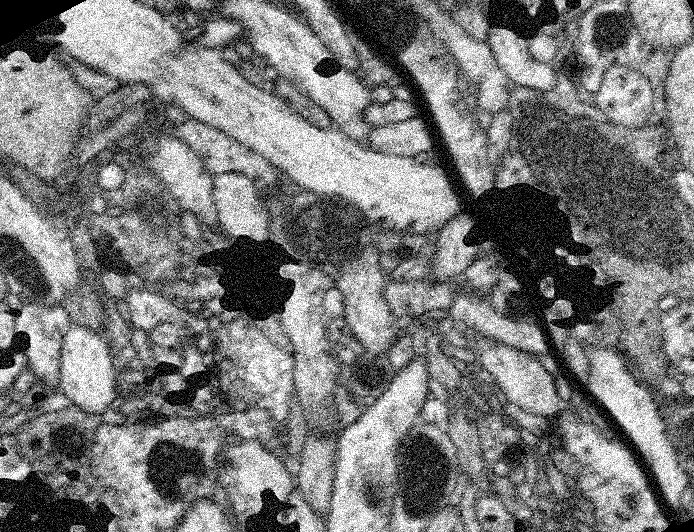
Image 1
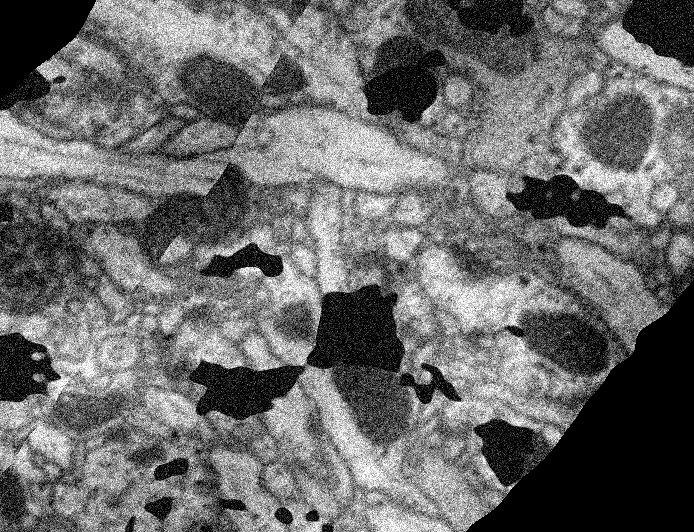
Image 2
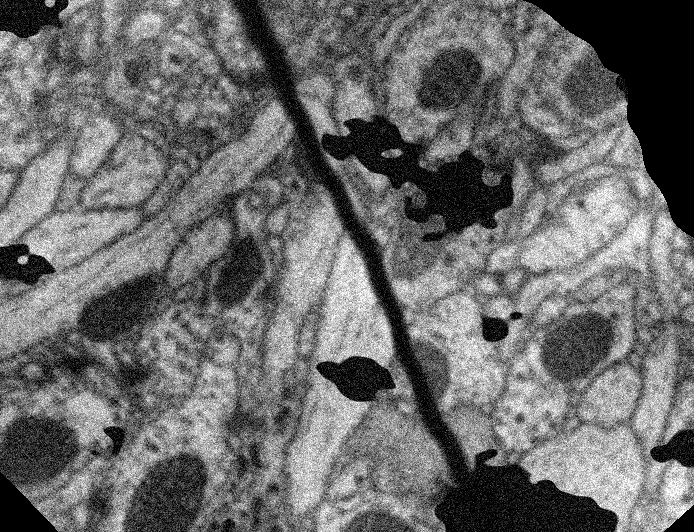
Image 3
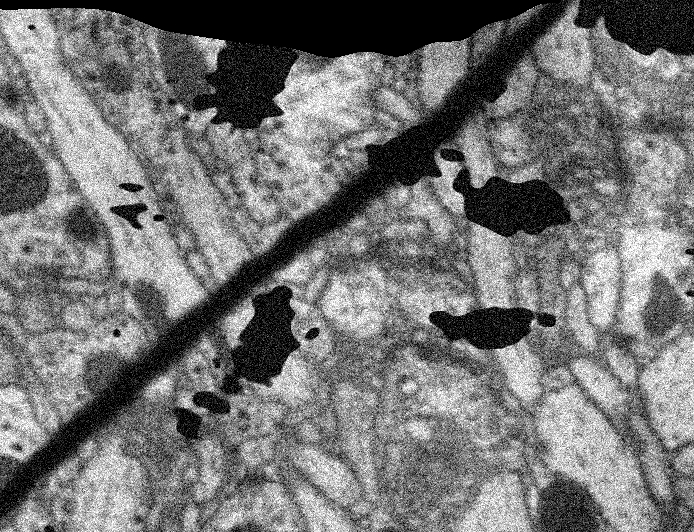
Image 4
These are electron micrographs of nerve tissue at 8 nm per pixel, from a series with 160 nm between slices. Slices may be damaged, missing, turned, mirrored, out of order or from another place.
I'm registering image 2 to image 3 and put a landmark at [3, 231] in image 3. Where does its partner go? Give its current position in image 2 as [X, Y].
[300, 516]

